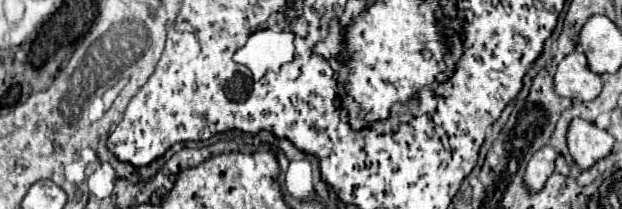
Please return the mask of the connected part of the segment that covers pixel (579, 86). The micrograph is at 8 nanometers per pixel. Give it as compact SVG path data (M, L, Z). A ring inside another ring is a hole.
M576 48L564 60L560 60L554 74L554 92L564 98L594 100L600 94L602 80L598 74L588 70L584 52Z

